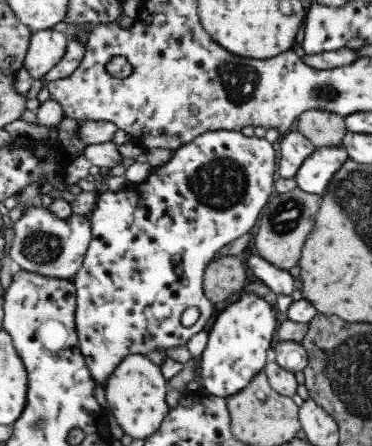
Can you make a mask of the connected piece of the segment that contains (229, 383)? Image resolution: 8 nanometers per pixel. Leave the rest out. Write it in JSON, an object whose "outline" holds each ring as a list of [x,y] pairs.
{"outline":[[[244,291],[217,313],[200,357],[200,382],[202,394],[231,397],[245,389],[251,378],[264,369],[265,351],[271,347],[277,321],[273,308],[262,298]]]}

